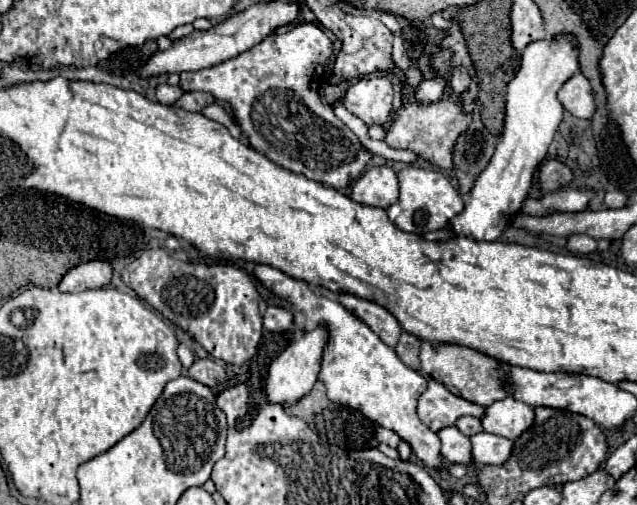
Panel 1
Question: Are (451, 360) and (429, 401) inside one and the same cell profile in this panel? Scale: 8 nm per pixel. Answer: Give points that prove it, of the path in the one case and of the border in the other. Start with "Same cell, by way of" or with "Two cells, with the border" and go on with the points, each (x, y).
Two cells, with the border (431, 378), (443, 383), (452, 394), (479, 403), (479, 405), (484, 405), (486, 408)

